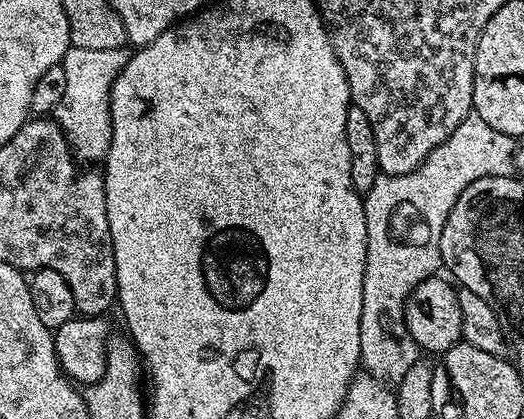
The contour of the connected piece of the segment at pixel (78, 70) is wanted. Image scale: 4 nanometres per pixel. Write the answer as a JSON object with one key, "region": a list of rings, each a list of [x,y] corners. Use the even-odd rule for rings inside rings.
{"region":[[[71,47],[64,54],[61,65],[68,83],[60,106],[52,113],[60,125],[71,151],[79,161],[98,160],[105,157],[110,149],[112,122],[110,121],[110,91],[120,69],[130,61],[131,53],[125,47],[108,50],[86,50]]]}

